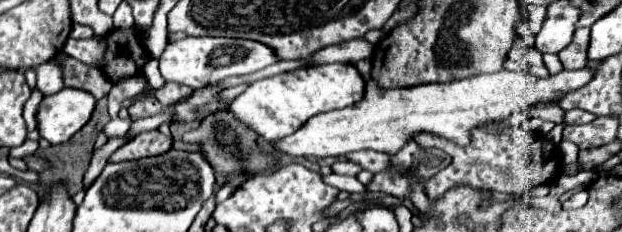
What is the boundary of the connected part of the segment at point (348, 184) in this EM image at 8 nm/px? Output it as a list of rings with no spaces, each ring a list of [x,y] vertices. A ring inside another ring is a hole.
[[[329,174],[323,176],[323,182],[337,188],[337,190],[345,190],[349,194],[353,192],[365,192],[365,186],[355,178],[355,176],[339,176],[339,174]]]

